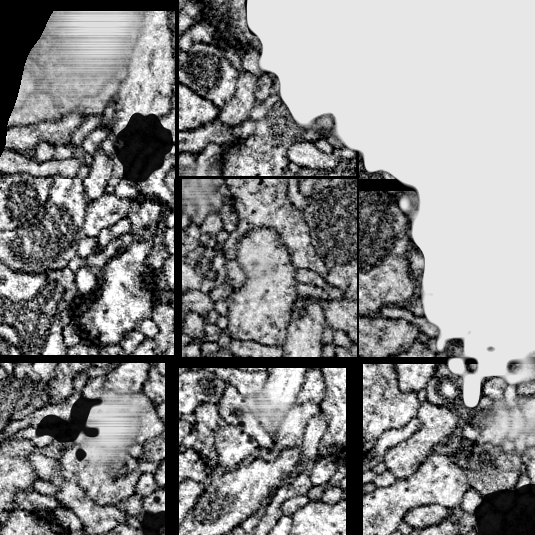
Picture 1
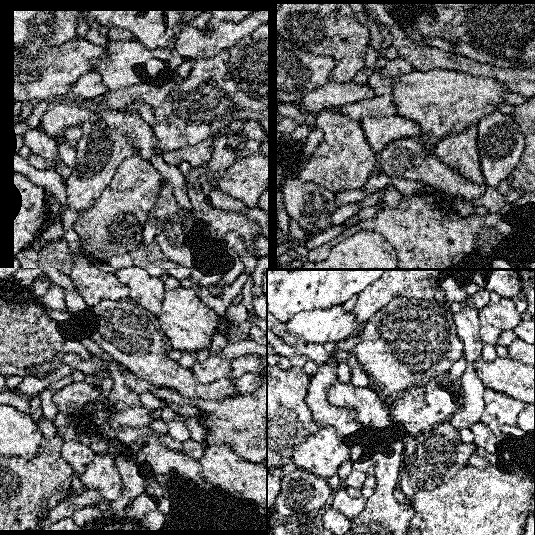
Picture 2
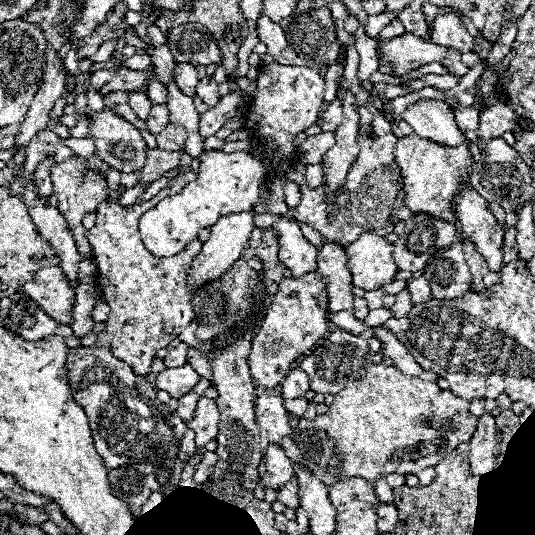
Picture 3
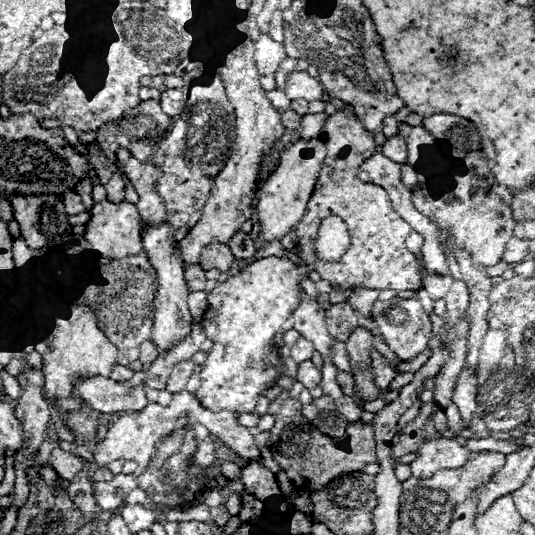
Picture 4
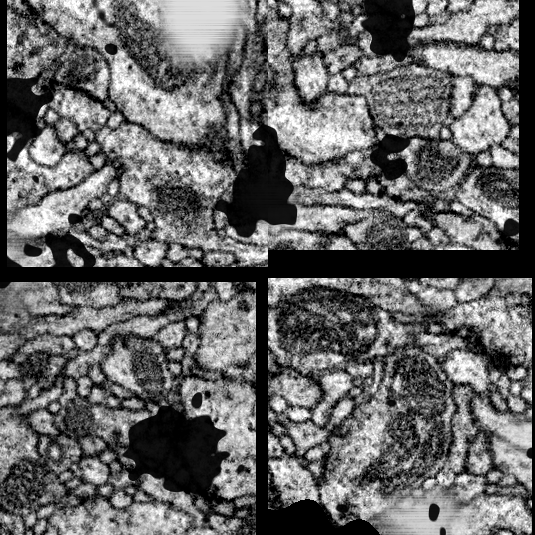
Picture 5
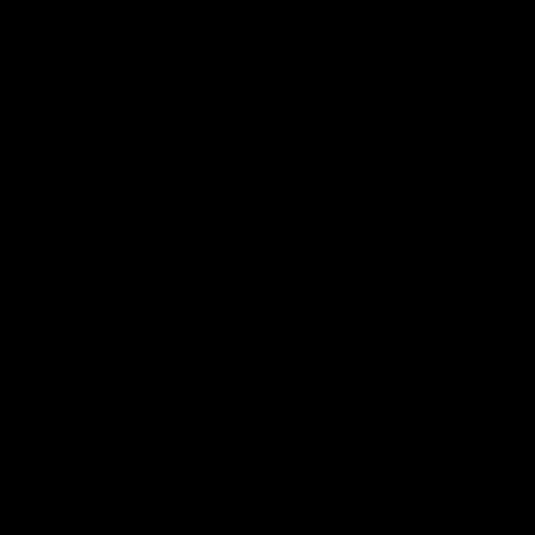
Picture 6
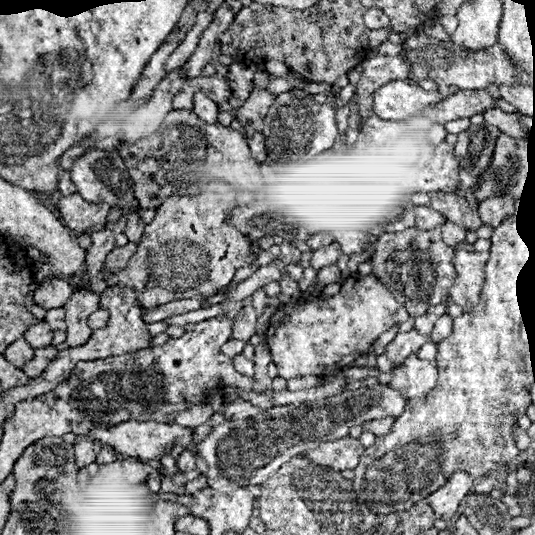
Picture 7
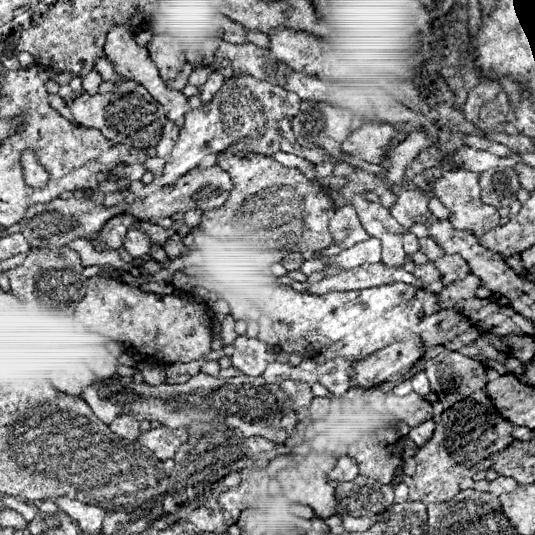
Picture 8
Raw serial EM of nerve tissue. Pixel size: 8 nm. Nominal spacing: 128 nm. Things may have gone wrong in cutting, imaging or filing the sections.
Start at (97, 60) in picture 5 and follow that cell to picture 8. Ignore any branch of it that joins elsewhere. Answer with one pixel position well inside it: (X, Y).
(320, 124)

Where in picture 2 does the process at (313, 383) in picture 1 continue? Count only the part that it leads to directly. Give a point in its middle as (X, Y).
(250, 363)

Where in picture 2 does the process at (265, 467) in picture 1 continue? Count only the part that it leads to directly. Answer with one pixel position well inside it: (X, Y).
(124, 330)

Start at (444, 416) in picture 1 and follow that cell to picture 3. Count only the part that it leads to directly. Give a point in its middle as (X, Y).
(432, 173)

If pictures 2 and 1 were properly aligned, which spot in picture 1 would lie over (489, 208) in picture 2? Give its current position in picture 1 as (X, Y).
(262, 112)

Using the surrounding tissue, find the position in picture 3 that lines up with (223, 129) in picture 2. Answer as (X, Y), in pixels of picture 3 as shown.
(80, 47)

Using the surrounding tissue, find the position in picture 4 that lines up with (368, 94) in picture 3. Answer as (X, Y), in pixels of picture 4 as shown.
(152, 396)

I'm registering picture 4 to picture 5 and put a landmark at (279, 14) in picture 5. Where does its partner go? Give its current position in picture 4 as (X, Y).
(190, 438)

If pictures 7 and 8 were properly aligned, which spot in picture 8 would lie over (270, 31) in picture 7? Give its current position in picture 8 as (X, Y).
(131, 14)

